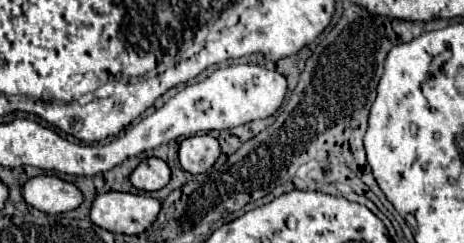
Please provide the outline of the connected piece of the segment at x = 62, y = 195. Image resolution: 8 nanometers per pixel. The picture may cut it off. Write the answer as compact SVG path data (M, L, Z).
M35 176L29 178L23 186L23 198L29 206L47 212L47 214L59 214L73 210L81 204L83 194L77 190L75 184L65 182L57 176Z

